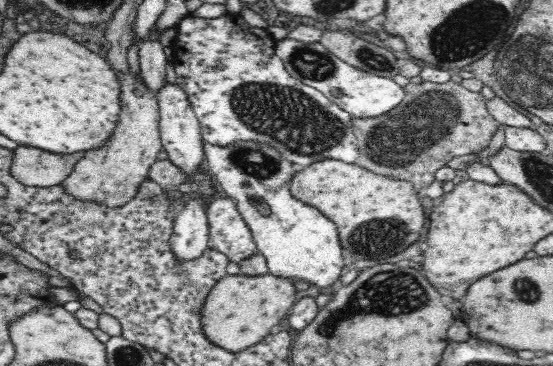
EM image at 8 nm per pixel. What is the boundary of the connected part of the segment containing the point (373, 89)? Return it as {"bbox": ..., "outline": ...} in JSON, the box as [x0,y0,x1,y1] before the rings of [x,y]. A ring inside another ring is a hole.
{"bbox":[275,38,405,119],"outline":[[[284,38],[275,42],[275,54],[283,61],[288,73],[300,82],[321,91],[328,99],[347,111],[353,118],[370,119],[386,115],[398,107],[405,98],[405,91],[392,78],[348,65],[328,51],[321,43],[302,43]]]}

